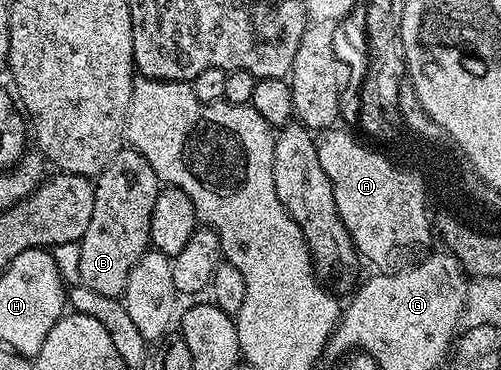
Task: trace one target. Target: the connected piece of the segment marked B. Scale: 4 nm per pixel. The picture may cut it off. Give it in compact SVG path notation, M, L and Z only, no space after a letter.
M124 147L94 182L95 198L89 227L81 247L81 279L86 288L116 299L126 291L126 280L151 245L149 219L161 188L159 176L136 149Z

